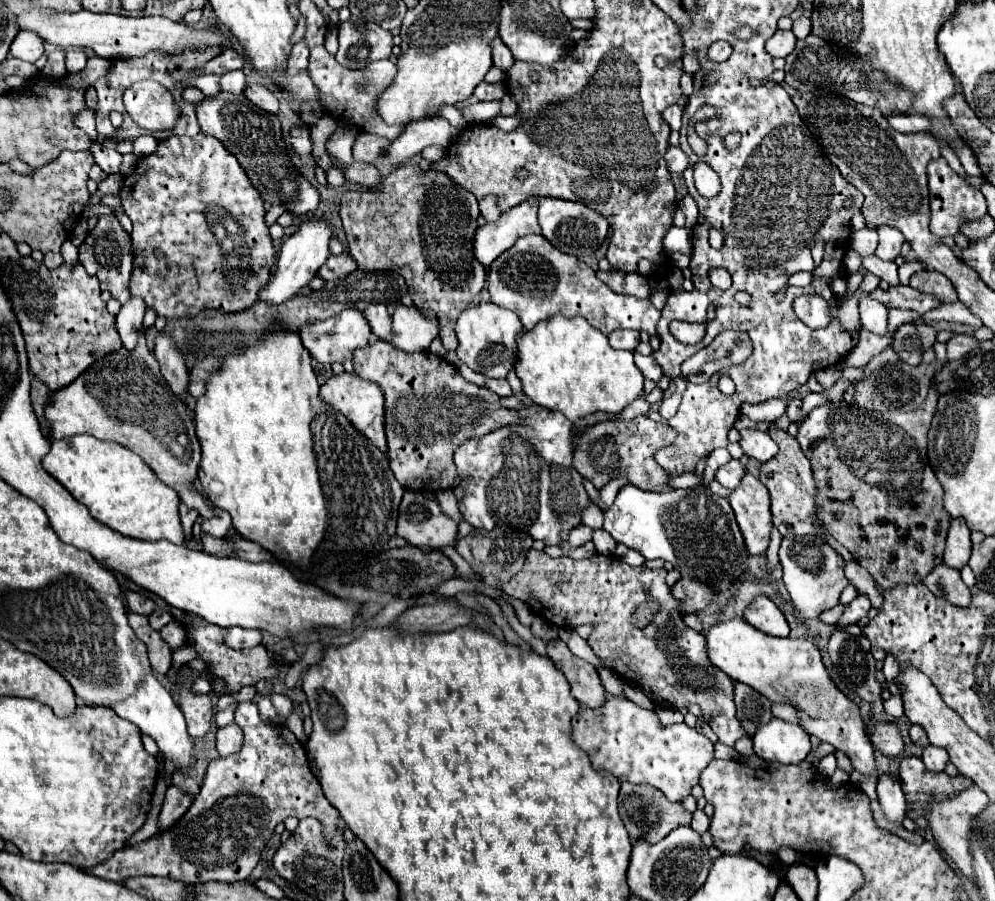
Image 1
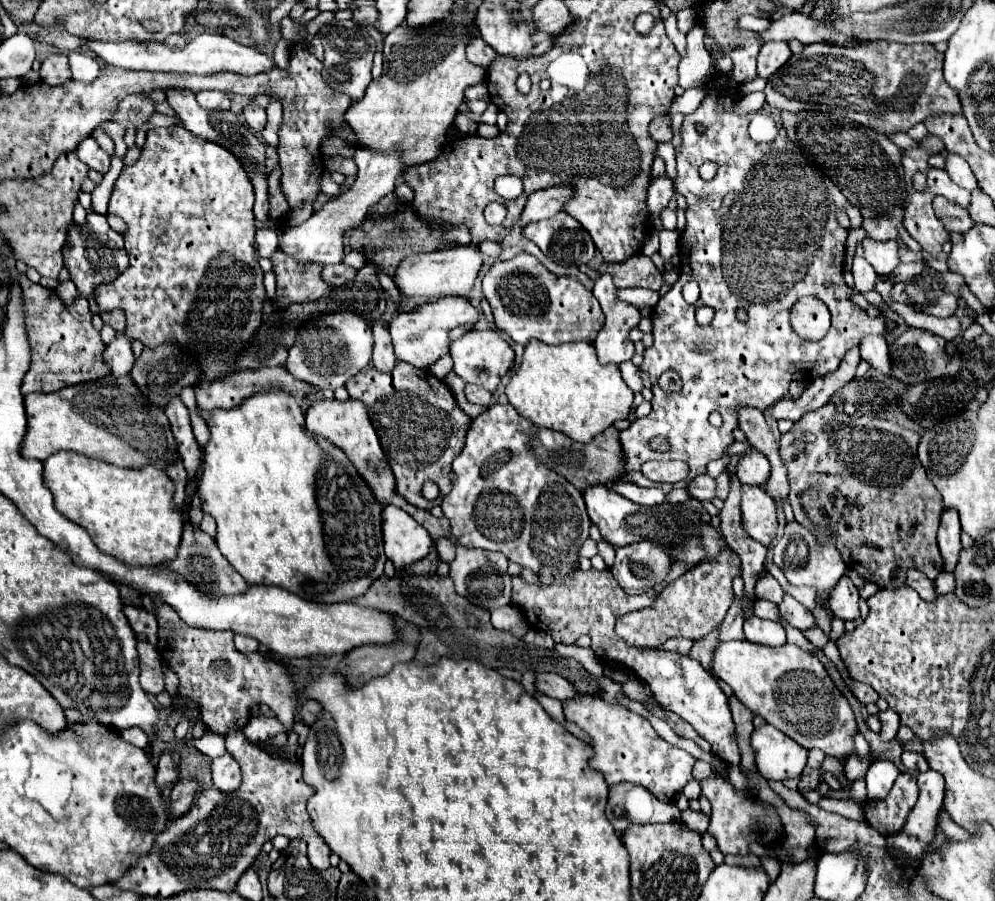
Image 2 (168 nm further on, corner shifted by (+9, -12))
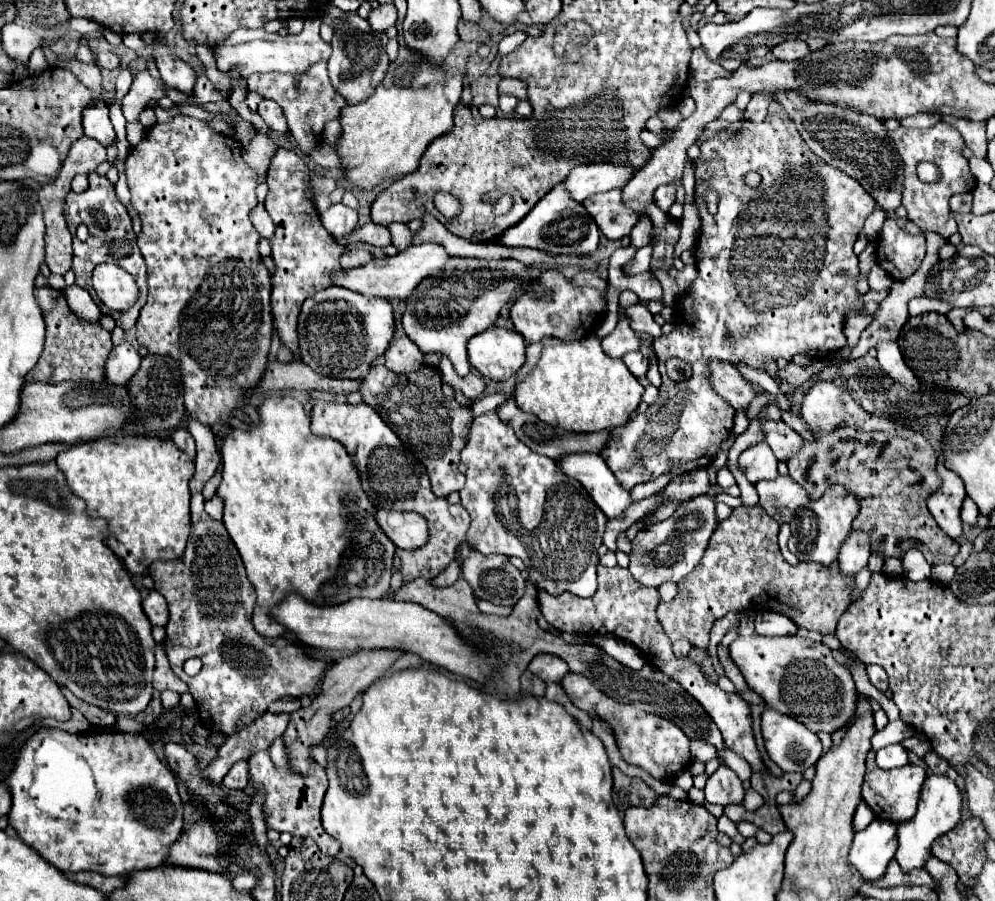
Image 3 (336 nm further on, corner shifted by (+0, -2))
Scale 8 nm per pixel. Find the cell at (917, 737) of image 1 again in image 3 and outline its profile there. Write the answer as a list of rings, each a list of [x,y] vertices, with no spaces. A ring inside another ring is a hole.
[[[927,752],[925,754],[925,764],[929,766],[929,770],[931,772],[935,772],[935,774],[945,774],[945,770],[947,770],[947,760],[945,758],[941,758],[939,754],[935,754],[935,752]]]

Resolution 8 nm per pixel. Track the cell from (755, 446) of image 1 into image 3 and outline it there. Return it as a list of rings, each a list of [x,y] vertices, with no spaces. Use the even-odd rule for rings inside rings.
[[[765,442],[747,448],[739,456],[739,468],[745,472],[747,480],[753,484],[759,480],[775,480],[777,478],[777,458]]]

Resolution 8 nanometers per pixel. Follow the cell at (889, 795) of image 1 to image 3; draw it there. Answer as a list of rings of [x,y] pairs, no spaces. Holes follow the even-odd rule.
[[[891,744],[891,746],[885,746],[881,750],[877,750],[877,756],[875,756],[875,762],[881,770],[893,770],[893,768],[901,768],[905,766],[909,760],[907,760],[907,750],[901,746],[901,744]]]

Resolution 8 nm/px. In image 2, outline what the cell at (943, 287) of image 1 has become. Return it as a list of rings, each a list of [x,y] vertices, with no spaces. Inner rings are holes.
[[[926,268],[922,274],[906,282],[896,282],[892,286],[890,298],[894,302],[912,306],[914,310],[948,318],[960,304],[960,288],[964,284],[964,276],[952,270],[936,272],[934,268]]]

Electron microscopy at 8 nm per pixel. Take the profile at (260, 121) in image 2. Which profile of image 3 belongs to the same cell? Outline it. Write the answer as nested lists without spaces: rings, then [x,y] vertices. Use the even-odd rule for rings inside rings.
[[[261,100],[259,108],[257,108],[259,116],[267,122],[267,126],[275,132],[287,132],[287,120],[283,116],[283,110],[277,102],[273,100]]]

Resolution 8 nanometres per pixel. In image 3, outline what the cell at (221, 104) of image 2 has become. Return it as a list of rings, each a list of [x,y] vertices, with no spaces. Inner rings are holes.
[[[199,76],[195,90],[193,90],[193,100],[197,104],[207,104],[207,102],[223,102],[223,94],[211,84],[211,80],[207,76]]]

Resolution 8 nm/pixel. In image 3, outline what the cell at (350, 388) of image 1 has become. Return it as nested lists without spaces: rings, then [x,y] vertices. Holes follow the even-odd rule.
[[[319,400],[311,410],[311,430],[317,436],[333,438],[347,448],[361,474],[363,488],[377,510],[413,510],[425,516],[429,524],[429,542],[419,550],[395,552],[393,566],[403,574],[403,580],[409,582],[419,576],[431,580],[443,572],[455,558],[457,544],[465,540],[465,532],[471,522],[469,514],[461,504],[453,506],[445,498],[437,498],[431,492],[431,482],[423,464],[409,450],[405,450],[401,440],[393,434],[393,430],[387,428],[381,416],[365,402],[339,404],[335,400]]]

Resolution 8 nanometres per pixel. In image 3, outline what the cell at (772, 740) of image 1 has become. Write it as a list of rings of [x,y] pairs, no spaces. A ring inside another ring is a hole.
[[[771,708],[763,710],[761,716],[761,732],[765,740],[765,750],[769,758],[783,770],[783,772],[805,772],[809,766],[813,766],[821,758],[821,742],[817,734],[809,732],[801,722],[779,714]]]

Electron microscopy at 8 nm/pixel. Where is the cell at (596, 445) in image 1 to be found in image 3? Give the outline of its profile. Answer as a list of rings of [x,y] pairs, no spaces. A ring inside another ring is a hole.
[[[509,398],[503,406],[499,406],[497,412],[499,412],[499,418],[501,418],[505,424],[513,426],[517,438],[519,438],[523,444],[527,444],[533,452],[543,454],[543,456],[549,456],[549,458],[553,458],[553,460],[561,460],[561,458],[571,456],[571,454],[601,454],[601,450],[605,448],[605,444],[607,444],[607,440],[609,440],[609,430],[601,430],[601,432],[593,432],[593,434],[577,434],[577,432],[559,430],[559,428],[555,428],[555,426],[551,426],[551,424],[547,424],[547,422],[541,422],[537,416],[519,410],[513,398]]]

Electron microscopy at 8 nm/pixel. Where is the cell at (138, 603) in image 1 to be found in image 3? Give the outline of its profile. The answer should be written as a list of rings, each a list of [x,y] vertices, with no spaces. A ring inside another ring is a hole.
[[[149,592],[149,596],[143,600],[143,612],[147,614],[149,622],[153,626],[165,626],[169,620],[169,612],[167,612],[167,602],[159,592]]]

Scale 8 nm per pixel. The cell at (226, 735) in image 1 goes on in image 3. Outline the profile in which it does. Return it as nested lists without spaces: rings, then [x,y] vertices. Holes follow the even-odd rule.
[[[239,760],[237,764],[231,766],[231,770],[227,772],[227,776],[223,778],[223,786],[231,788],[231,790],[243,790],[249,782],[249,770],[247,770],[247,762]]]

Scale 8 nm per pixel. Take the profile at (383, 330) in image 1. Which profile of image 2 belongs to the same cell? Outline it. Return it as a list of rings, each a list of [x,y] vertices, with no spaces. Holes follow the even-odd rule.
[[[380,322],[372,324],[372,332],[374,332],[374,356],[372,356],[372,364],[376,370],[380,372],[390,372],[396,366],[396,356],[394,356],[394,348],[392,348],[392,340],[386,328],[382,328]]]

